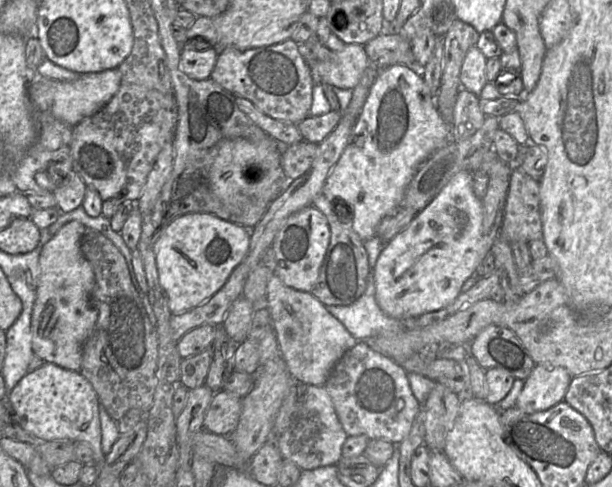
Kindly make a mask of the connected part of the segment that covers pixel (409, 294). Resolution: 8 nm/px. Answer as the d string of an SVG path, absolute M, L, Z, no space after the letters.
M456 173L434 199L416 214L410 224L381 251L374 267L375 298L388 316L403 321L445 309L461 293L464 282L476 273L480 263L480 240L483 232L483 203L473 189L473 173Z

